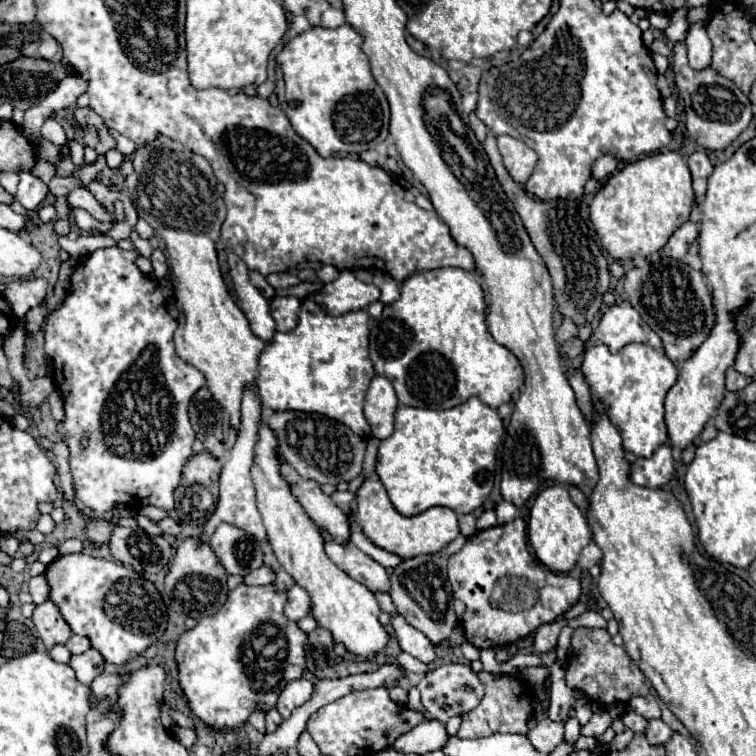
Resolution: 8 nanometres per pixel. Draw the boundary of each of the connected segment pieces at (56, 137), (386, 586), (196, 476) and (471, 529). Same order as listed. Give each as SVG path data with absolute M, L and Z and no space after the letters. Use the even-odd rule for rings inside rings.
M47 119L47 121L43 123L43 137L49 139L49 141L55 141L57 147L59 147L59 144L64 140L64 133L63 127L61 127L57 121L53 121L53 119Z
M325 531L321 533L327 539L327 555L337 567L341 567L351 579L365 585L371 593L391 593L391 577L383 565L367 557L363 551L355 549L353 543L347 543L343 547L335 543Z
M209 451L195 453L183 467L181 485L189 487L193 483L203 483L211 489L213 497L219 495L219 475L221 475L221 461L215 459Z
M469 513L469 515L459 515L459 529L461 529L461 535L471 537L471 535L477 531L475 523L477 523L477 519L475 519L471 513Z

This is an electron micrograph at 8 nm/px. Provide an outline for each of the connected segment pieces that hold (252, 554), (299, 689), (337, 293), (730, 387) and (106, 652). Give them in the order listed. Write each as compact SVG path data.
M221 523L215 529L209 545L227 573L247 575L265 563L265 553L261 545L255 543L255 537L229 523Z
M295 679L287 683L287 687L281 691L277 699L275 709L281 713L281 717L289 717L295 707L303 705L307 697L311 697L311 689L313 689L313 683L307 679Z
M341 271L339 279L327 283L321 293L311 295L311 299L323 305L331 315L341 315L355 309L367 309L379 297L381 291L373 283L363 283L355 279L351 271Z
M733 367L727 371L727 391L741 391L747 383L749 379L743 377L739 371L735 371Z
M87 553L61 555L47 565L45 577L49 599L57 605L71 631L87 637L91 647L97 649L107 663L125 665L133 661L165 633L167 625L159 625L165 619L165 605L159 591L151 581L145 581L139 573L117 561Z

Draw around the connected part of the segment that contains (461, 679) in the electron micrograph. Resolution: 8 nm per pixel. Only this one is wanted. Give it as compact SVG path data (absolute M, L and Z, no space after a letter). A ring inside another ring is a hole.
M449 663L435 671L425 673L425 677L419 681L417 689L421 693L421 703L425 705L425 709L431 713L431 717L441 719L441 721L447 721L453 715L467 713L467 711L475 709L485 693L485 687L479 681L477 673L465 663Z

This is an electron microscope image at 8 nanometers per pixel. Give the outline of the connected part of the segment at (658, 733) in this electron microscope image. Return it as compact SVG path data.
M649 719L649 725L647 725L647 741L651 741L653 745L663 745L669 737L671 737L671 727L667 723L663 723L663 719Z

